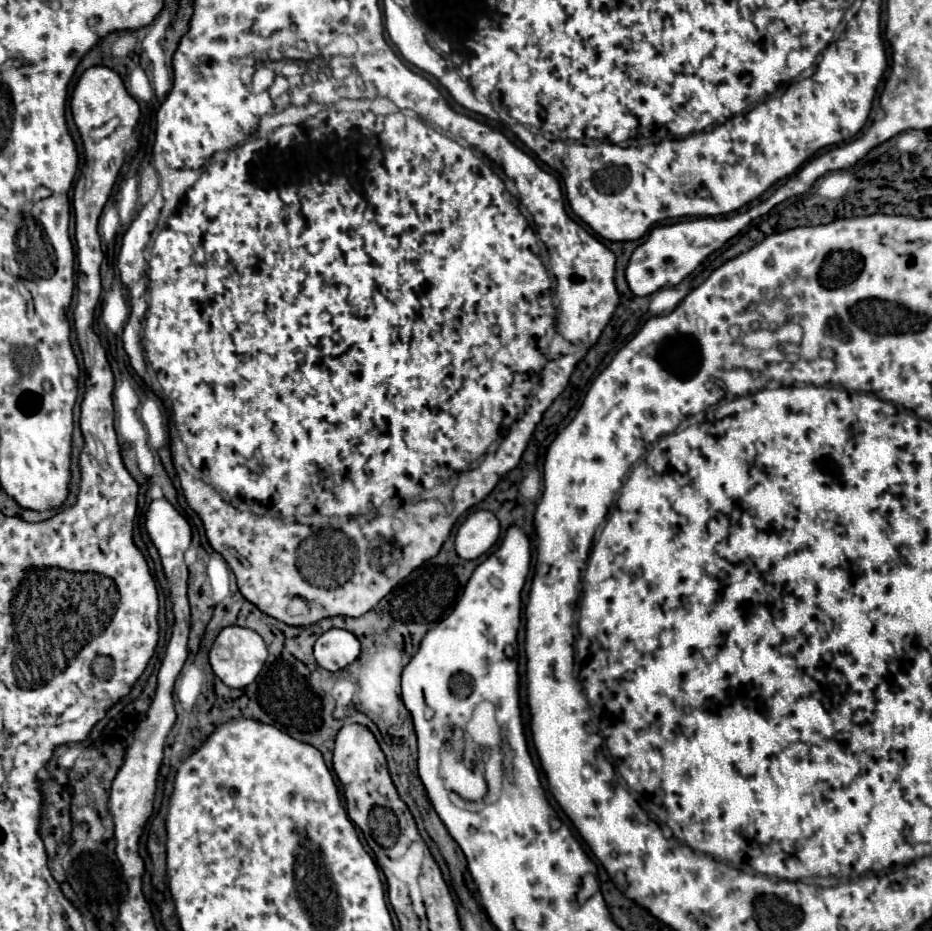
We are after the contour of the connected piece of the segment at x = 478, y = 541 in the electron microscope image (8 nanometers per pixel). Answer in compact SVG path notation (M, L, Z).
M478 510L466 518L456 534L456 552L462 560L476 560L488 552L500 536L500 522L488 510Z

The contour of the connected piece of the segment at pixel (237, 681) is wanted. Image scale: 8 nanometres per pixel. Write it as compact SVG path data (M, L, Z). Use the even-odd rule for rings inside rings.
M226 626L214 640L212 648L210 648L210 666L214 670L214 674L230 688L246 688L250 682L256 680L258 672L262 670L264 662L266 662L268 650L266 644L262 640L260 634L256 634L250 628L242 628L242 626Z

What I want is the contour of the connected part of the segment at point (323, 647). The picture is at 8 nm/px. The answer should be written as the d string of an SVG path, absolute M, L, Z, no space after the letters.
M340 628L324 632L314 644L314 658L318 666L332 672L352 664L358 658L358 654L360 654L358 638L352 632Z

